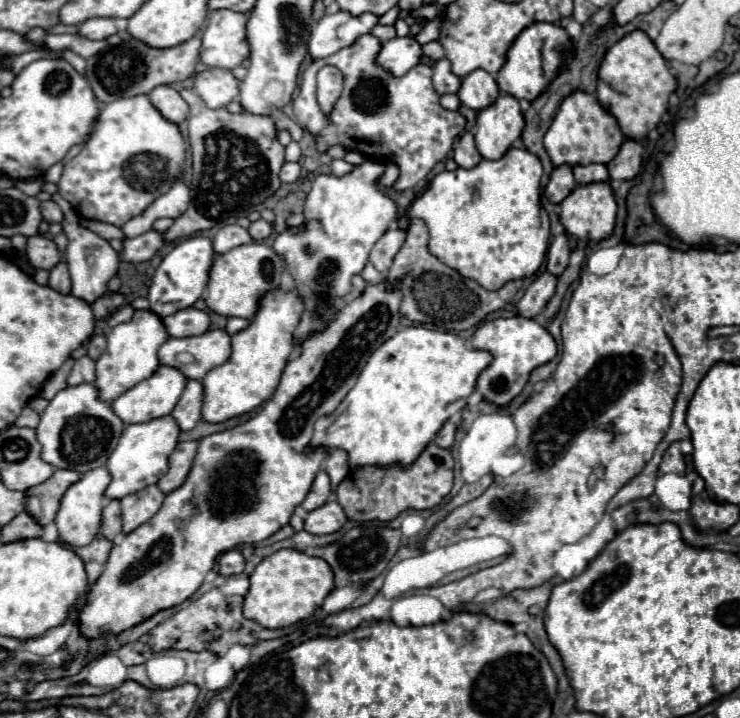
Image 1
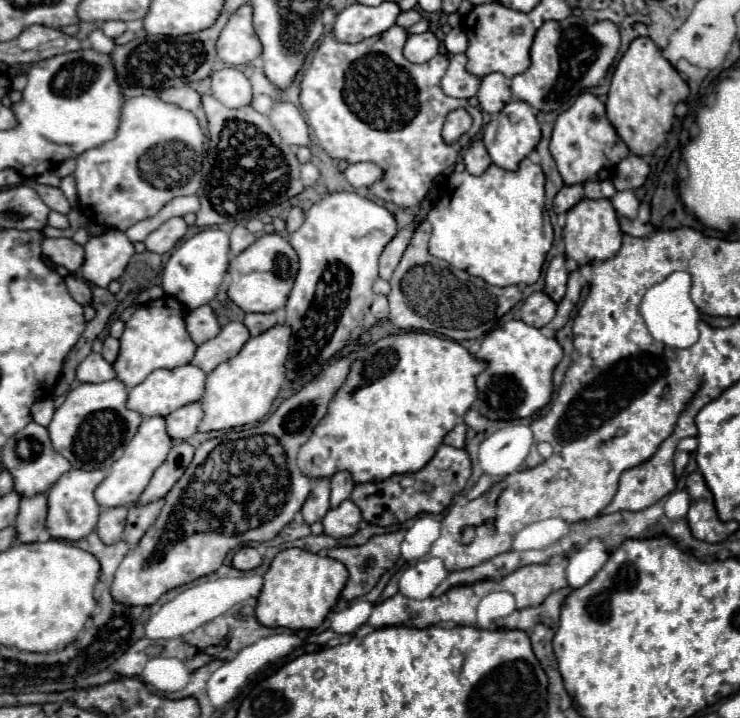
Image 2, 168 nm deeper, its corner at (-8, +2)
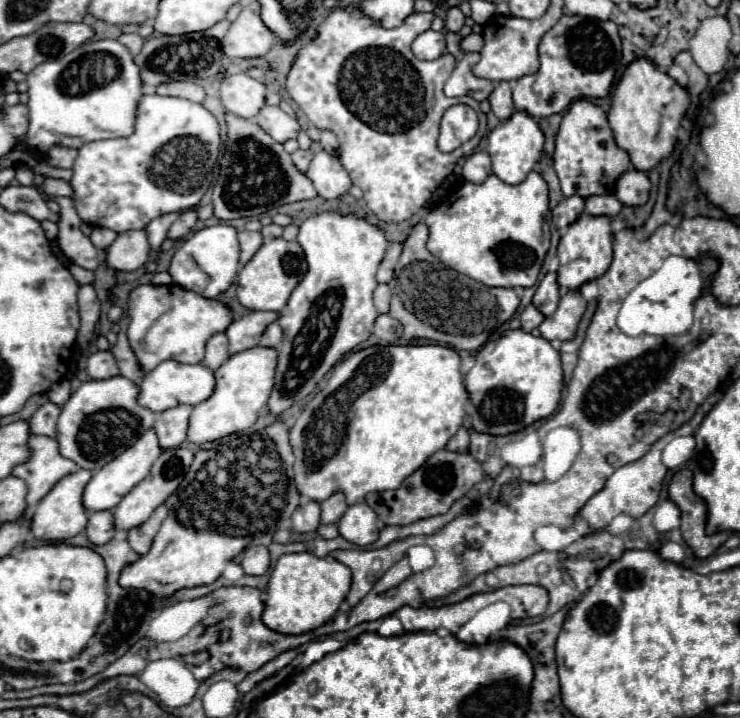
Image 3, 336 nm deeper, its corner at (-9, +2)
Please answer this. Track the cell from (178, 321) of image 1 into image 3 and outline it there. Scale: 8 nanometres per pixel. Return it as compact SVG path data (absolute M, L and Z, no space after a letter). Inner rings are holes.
M223 332L219 334L213 334L209 340L207 340L207 346L205 346L205 364L209 368L219 368L225 360L229 358L227 354L227 336Z

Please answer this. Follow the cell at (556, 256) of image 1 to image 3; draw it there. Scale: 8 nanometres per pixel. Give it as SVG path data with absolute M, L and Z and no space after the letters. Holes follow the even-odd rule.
M547 272L533 296L533 304L537 304L537 308L541 308L545 316L551 316L557 310L559 298L561 298L561 288L557 282L557 272Z

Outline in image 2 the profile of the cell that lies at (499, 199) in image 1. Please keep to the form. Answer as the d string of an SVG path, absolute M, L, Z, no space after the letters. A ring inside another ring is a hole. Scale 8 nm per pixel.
M528 158L522 160L516 172L506 172L496 164L482 176L452 172L452 192L426 216L432 224L428 252L492 286L534 284L554 240L544 206L545 181L542 168Z

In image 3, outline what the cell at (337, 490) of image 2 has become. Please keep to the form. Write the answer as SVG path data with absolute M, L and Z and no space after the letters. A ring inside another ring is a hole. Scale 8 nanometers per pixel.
M337 490L327 500L321 502L321 522L323 524L335 524L341 518L341 514L345 512L345 508L347 508L345 494L341 490Z

